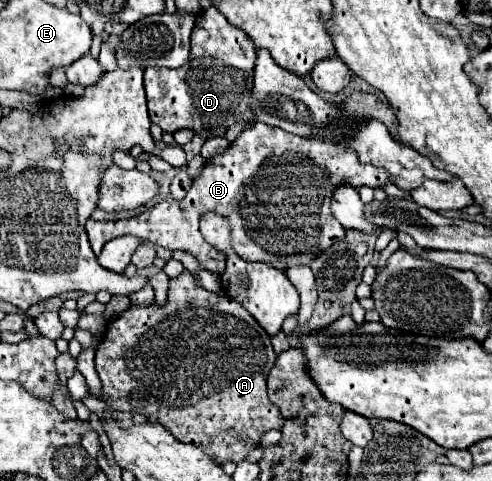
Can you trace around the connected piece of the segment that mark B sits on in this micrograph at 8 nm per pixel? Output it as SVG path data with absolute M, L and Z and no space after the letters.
M360 91L346 95L346 99L336 107L342 113L340 121L334 121L326 125L324 131L308 137L298 137L280 127L268 127L264 123L246 127L224 153L214 155L210 163L204 163L202 173L194 179L188 195L182 201L176 201L172 195L168 195L158 205L130 219L88 219L86 233L94 253L100 255L104 243L114 237L136 235L170 251L188 251L204 269L222 275L224 255L214 251L214 247L210 247L198 231L200 215L204 211L214 211L228 217L232 227L232 245L244 261L276 263L272 267L280 271L286 271L294 265L310 265L324 249L332 247L346 235L344 227L340 227L330 213L332 193L336 187L352 185L354 189L382 189L392 183L392 177L386 169L360 163L358 153L352 151L352 131L370 119L384 123L390 135L396 139L396 115L392 107L380 101L376 95Z

